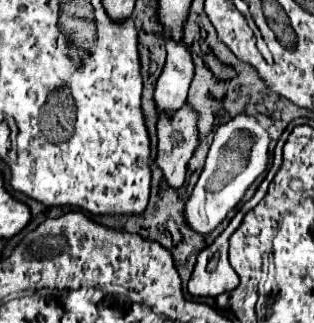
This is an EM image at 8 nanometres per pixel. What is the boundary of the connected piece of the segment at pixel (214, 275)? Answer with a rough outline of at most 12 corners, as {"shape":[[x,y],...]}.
{"shape":[[271,158],[253,198],[241,204],[229,226],[201,250],[187,292],[217,298],[239,284],[227,262],[227,240],[265,196],[275,176]]}

